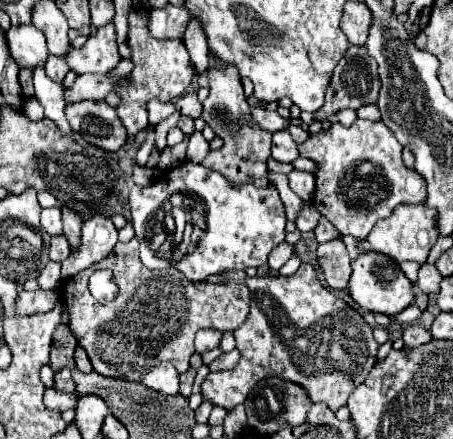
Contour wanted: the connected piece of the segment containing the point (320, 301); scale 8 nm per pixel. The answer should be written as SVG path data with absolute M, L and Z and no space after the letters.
M301 264L293 276L255 276L243 282L251 290L251 312L243 328L235 330L241 360L233 370L209 372L201 384L203 398L231 410L247 398L259 380L277 376L307 388L313 404L323 402L333 412L345 406L349 394L377 364L379 344L361 314L323 288L309 264Z

